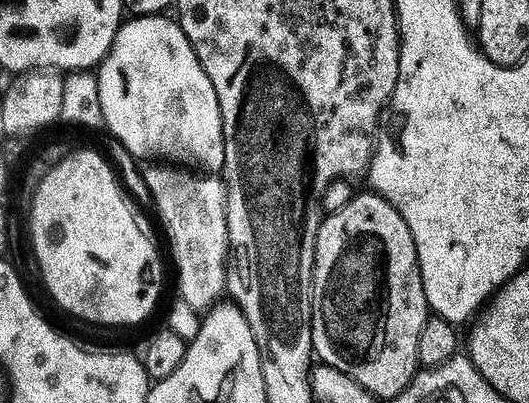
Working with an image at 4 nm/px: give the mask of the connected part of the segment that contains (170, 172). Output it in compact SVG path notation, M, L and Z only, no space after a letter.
M150 165L146 187L154 198L158 219L166 230L174 263L178 266L180 299L194 311L206 313L226 291L226 259L231 258L226 212L226 185L221 178L174 165Z

